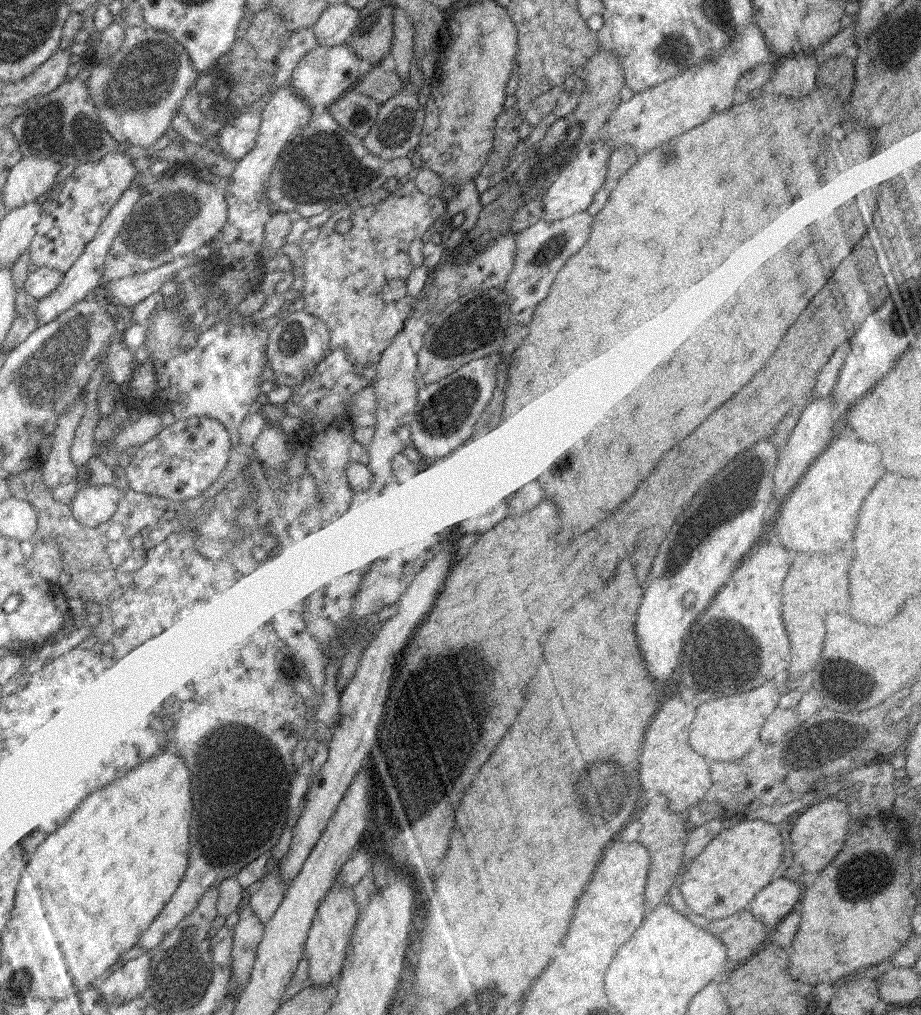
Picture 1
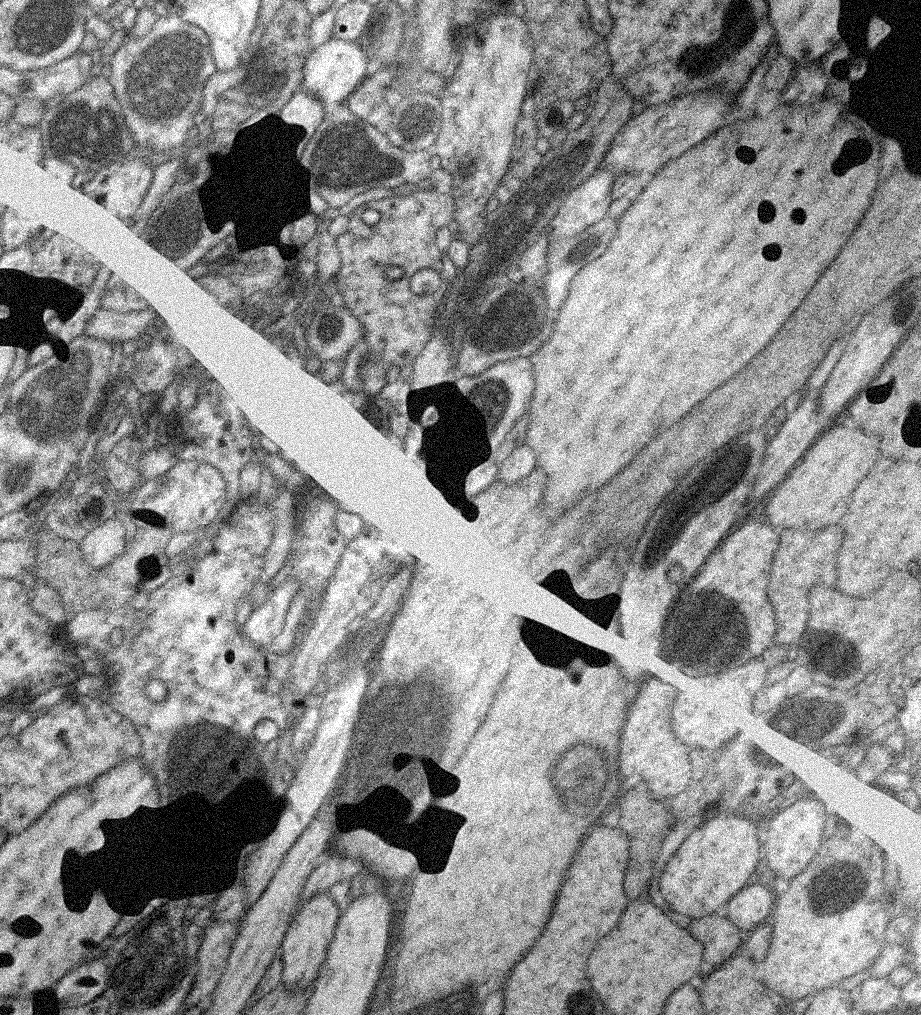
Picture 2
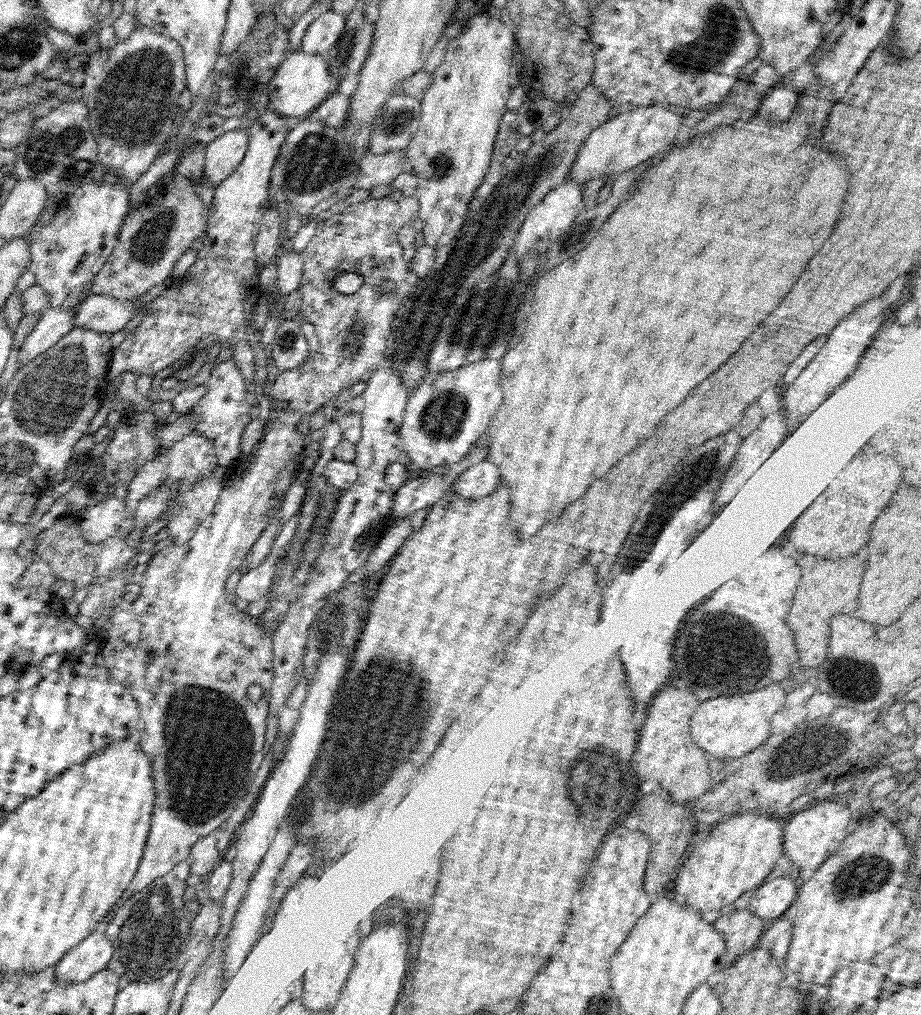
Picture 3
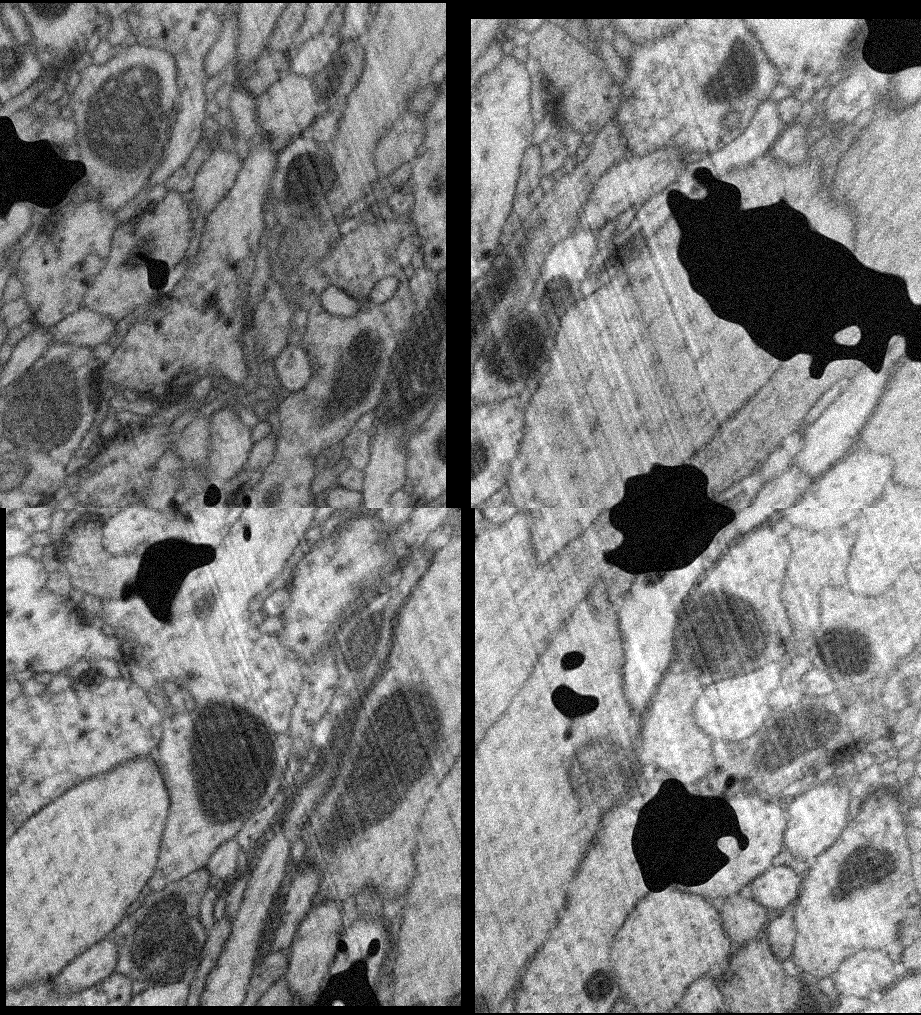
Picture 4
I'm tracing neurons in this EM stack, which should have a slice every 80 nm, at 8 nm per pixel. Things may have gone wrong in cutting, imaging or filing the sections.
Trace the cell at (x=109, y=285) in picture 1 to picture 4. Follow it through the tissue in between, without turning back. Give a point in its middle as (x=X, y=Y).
(x=85, y=329)

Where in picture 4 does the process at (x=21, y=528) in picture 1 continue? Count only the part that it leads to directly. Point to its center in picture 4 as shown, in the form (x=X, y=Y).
(x=10, y=542)

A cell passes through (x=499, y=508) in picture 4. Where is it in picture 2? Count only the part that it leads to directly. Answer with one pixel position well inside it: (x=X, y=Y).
(x=518, y=465)

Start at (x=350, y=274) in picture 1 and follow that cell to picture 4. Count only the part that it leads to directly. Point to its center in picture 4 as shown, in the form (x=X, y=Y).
(x=224, y=762)

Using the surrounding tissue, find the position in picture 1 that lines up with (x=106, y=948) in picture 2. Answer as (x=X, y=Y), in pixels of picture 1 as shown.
(x=142, y=954)

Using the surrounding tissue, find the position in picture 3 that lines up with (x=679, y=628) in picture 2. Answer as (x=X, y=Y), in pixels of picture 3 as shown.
(x=690, y=646)

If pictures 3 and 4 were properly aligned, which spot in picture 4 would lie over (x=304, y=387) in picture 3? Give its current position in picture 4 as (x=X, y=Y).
(x=310, y=412)

